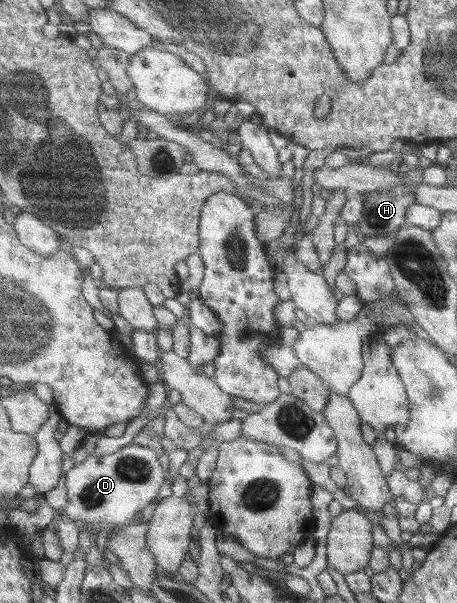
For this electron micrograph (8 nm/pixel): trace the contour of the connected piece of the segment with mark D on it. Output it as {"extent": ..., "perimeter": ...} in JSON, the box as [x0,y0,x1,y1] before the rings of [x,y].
{"extent":[64,442,168,526],"perimeter":[[[130,442],[118,449],[115,453],[96,456],[91,454],[87,460],[70,469],[64,476],[69,492],[70,502],[64,509],[65,514],[73,521],[81,525],[89,522],[110,522],[117,526],[131,525],[138,520],[140,512],[152,501],[158,501],[168,488],[167,471],[164,471],[158,457],[160,450],[154,443],[140,446]]]}

